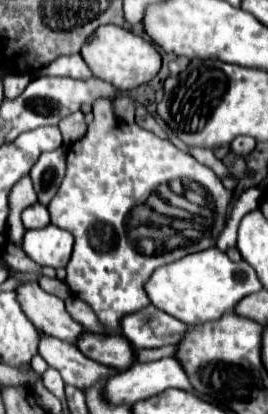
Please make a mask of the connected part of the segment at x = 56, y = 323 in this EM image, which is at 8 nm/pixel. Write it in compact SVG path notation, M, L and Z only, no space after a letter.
M38 282L22 284L16 294L22 310L36 328L76 346L78 338L84 334L84 328L66 312L66 306L60 298L44 292Z

